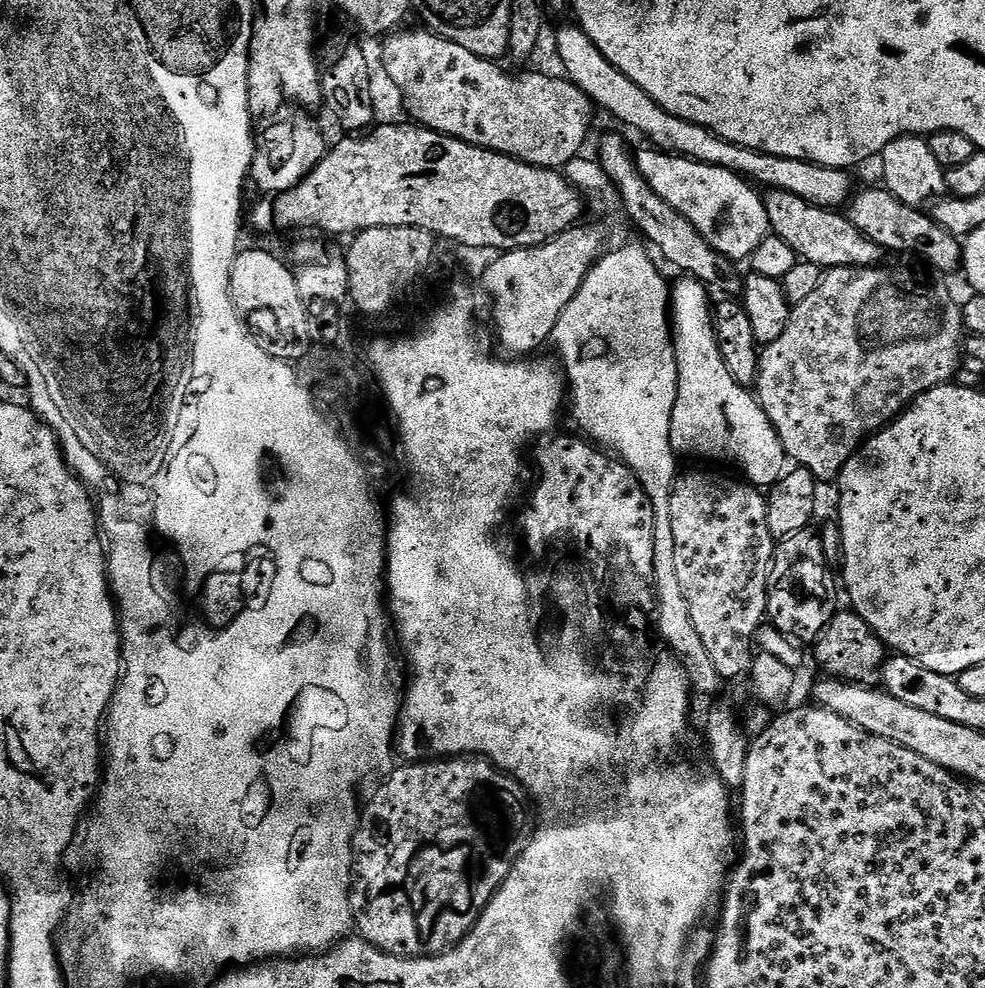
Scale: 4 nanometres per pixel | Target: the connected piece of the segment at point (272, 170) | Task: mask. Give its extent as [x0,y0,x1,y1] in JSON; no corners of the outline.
[250,110,326,194]

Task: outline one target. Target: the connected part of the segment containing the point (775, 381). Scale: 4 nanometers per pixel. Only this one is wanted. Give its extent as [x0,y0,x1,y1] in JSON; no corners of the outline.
[754,268,966,481]

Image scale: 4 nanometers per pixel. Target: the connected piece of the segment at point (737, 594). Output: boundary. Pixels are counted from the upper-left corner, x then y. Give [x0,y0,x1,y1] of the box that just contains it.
[670,472,776,680]

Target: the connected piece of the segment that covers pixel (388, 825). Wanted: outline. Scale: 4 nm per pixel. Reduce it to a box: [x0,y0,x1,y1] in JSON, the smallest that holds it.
[350,754,530,956]

